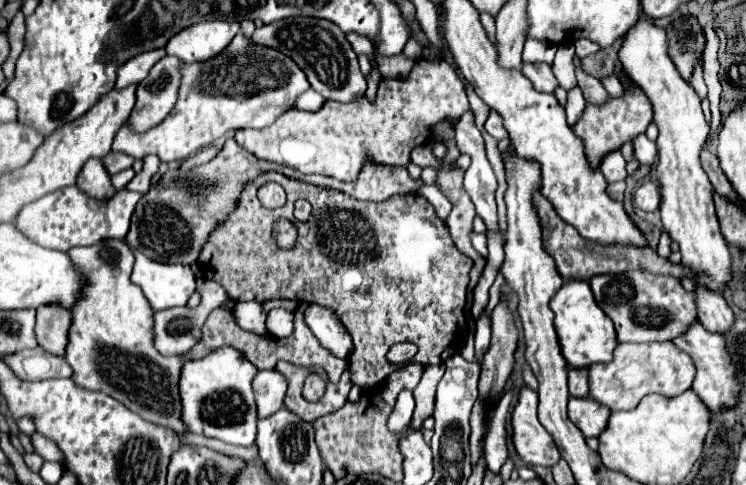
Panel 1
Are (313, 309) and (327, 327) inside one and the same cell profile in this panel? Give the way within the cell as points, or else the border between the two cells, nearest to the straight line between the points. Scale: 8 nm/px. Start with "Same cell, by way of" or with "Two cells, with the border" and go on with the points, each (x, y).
Same cell, by way of (315, 321)

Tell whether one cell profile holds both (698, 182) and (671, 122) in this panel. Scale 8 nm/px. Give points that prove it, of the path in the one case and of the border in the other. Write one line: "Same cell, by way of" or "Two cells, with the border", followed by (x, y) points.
Same cell, by way of (690, 152)

